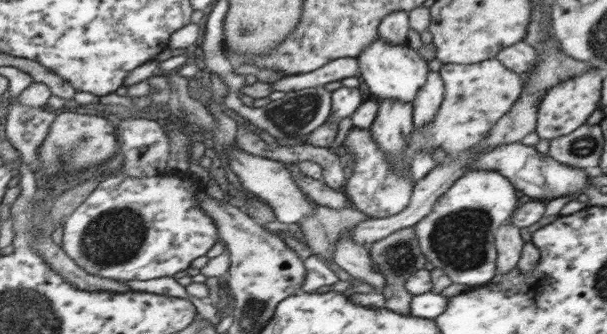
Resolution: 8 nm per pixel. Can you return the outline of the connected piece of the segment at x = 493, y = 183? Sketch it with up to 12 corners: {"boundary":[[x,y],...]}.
{"boundary":[[471,169],[414,225],[455,284],[497,270],[496,230],[516,188]]}

